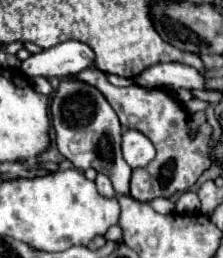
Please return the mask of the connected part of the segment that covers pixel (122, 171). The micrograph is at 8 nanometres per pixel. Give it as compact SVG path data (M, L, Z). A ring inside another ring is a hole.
M66 78L56 88L56 94L50 100L52 126L56 130L56 144L64 158L68 158L76 168L94 168L106 174L112 182L118 196L130 196L130 174L132 168L124 162L120 152L120 122L104 94L88 82L76 78Z

